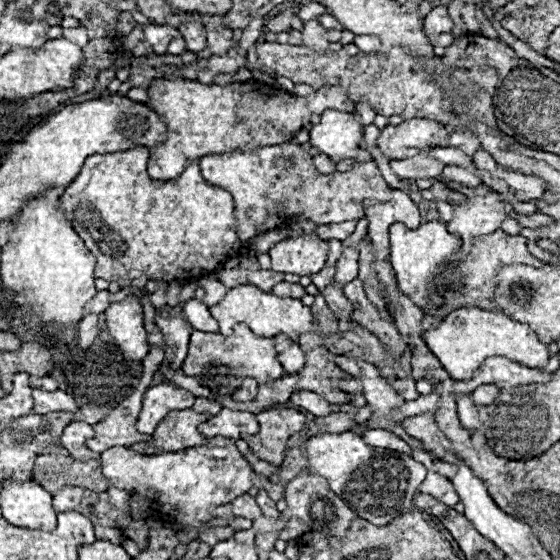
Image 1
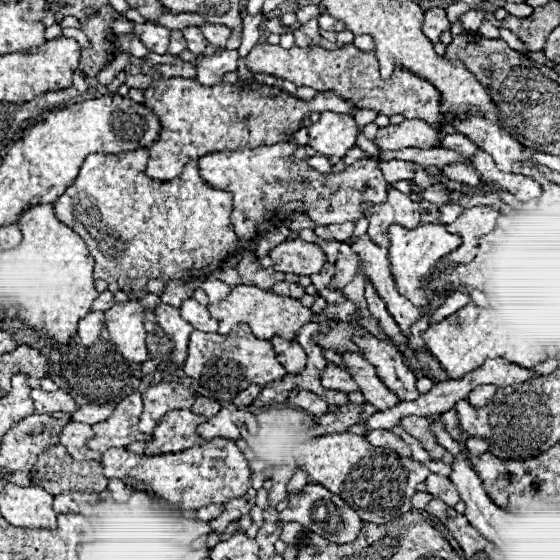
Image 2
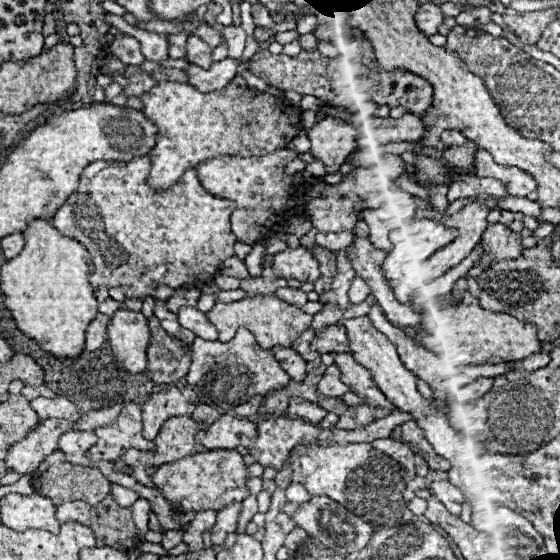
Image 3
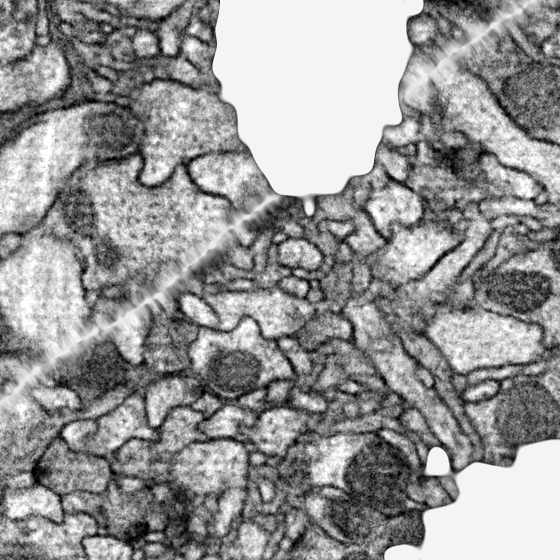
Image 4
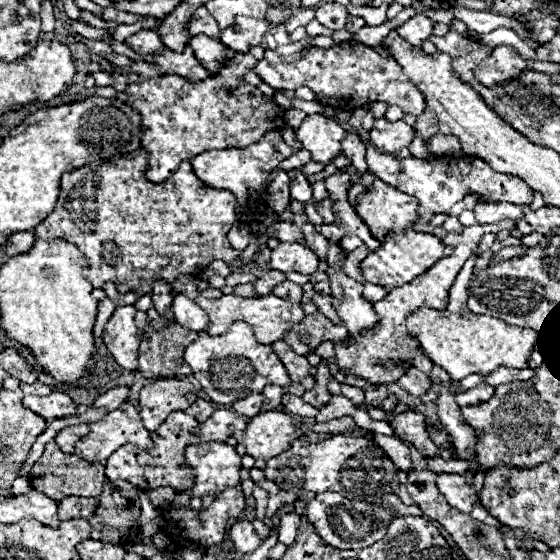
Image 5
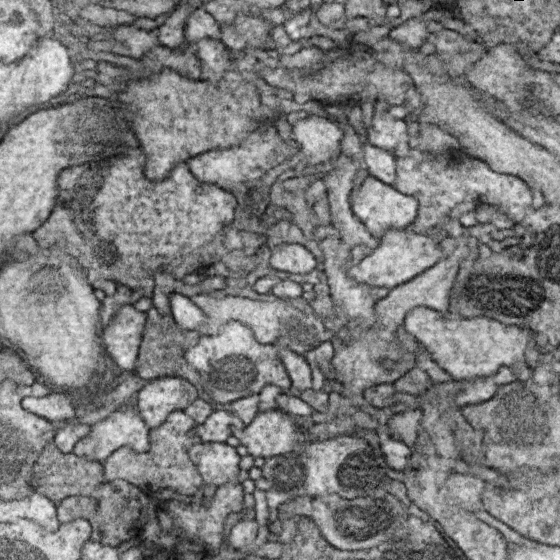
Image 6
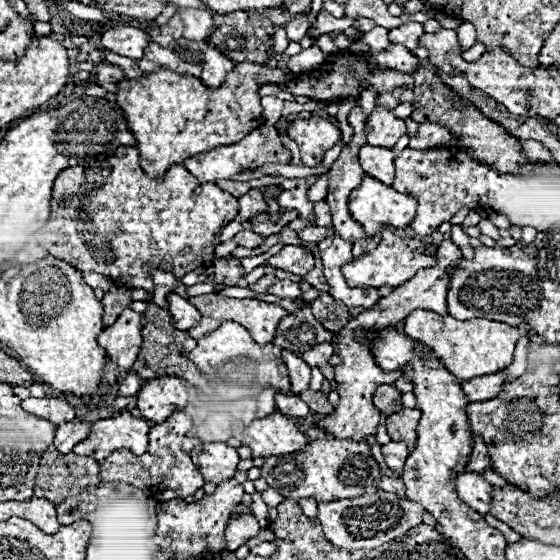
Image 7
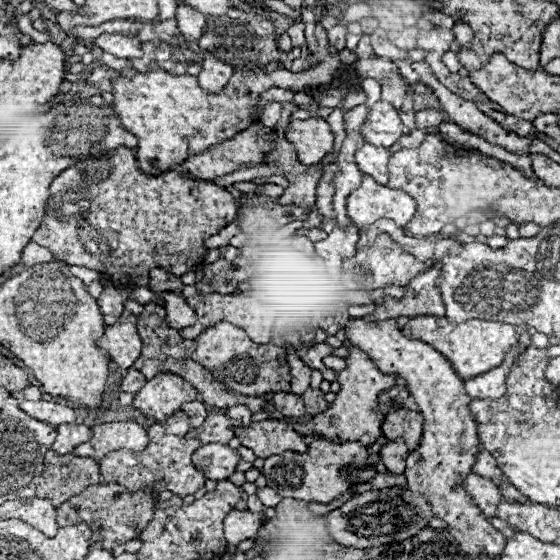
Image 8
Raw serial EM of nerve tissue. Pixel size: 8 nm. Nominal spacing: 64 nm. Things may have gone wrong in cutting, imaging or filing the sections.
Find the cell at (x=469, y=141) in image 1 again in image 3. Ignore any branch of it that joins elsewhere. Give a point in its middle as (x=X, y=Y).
(x=450, y=137)

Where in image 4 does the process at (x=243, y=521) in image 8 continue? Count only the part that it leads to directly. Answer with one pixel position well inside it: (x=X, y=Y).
(x=246, y=552)

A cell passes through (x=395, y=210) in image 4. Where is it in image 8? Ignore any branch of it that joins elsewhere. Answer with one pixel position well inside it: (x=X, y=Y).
(x=373, y=201)

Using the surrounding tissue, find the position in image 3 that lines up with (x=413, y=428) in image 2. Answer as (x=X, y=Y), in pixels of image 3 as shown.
(x=415, y=435)

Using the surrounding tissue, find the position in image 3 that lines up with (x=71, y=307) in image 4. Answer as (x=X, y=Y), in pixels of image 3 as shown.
(x=78, y=310)

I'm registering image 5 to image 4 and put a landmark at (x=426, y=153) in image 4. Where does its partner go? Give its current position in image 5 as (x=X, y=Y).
(x=421, y=157)

